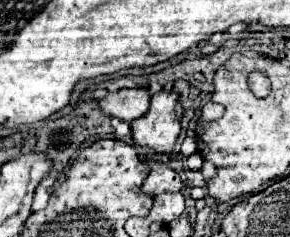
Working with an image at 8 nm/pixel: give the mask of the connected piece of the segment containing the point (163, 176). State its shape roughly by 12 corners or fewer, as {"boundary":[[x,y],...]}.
{"boundary":[[172,168],[152,170],[140,188],[148,196],[180,192],[182,180]]}

